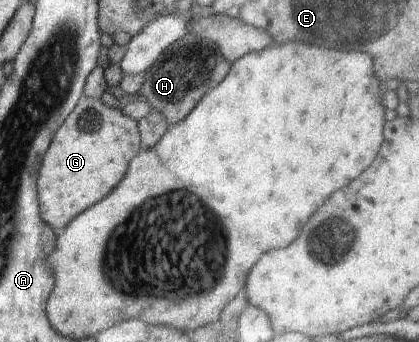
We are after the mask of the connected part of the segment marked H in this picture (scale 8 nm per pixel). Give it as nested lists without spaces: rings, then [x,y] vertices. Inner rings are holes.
[[[188,33],[163,50],[157,60],[146,70],[143,74],[144,81],[140,93],[152,105],[153,110],[163,113],[166,120],[172,125],[182,121],[197,106],[203,95],[215,88],[215,85],[218,85],[227,76],[231,65],[227,58],[221,56],[221,50],[215,42],[207,39],[199,40],[197,36],[189,36]]]

